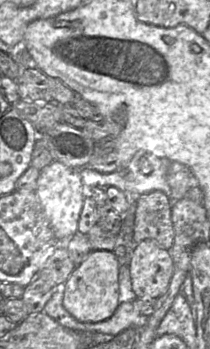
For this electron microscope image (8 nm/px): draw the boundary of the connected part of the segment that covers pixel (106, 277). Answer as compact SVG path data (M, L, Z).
M91 249L77 264L63 284L62 306L79 322L96 323L108 319L119 304L116 290L115 258L105 249Z

